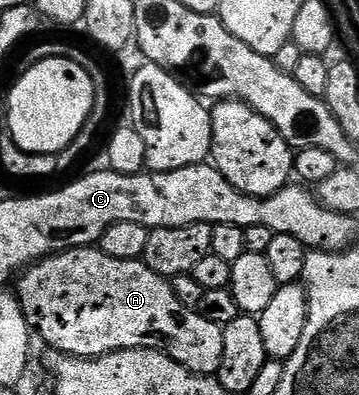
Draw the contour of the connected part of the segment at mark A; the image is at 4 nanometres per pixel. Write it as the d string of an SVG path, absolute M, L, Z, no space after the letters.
M97 246L73 247L72 250L61 251L58 255L48 255L45 259L40 259L37 263L25 268L21 272L17 283L18 291L16 290L16 298L22 307L23 316L26 318L26 323L30 331L37 338L39 335L48 346L55 347L55 352L72 355L76 359L99 359L101 355L116 353L117 351L152 349L153 351L159 351L168 357L172 357L172 361L176 361L184 369L188 369L192 375L208 375L214 377L218 374L220 360L224 358L223 327L216 325L212 321L207 321L197 309L188 305L180 305L180 297L176 297L173 282L167 276L158 275L152 269L148 269L148 265L143 263L141 259L117 259L116 257L108 257L108 253L104 253Z

